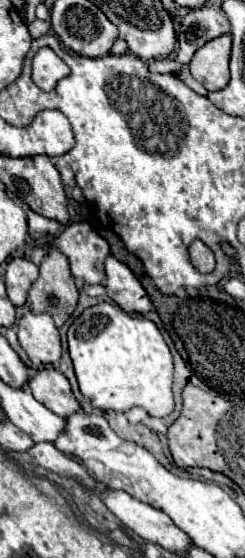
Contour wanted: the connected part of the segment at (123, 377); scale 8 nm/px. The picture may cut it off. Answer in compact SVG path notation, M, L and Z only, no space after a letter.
M98 302L96 306L86 308L68 328L68 354L72 358L80 392L94 408L102 412L106 410L128 412L134 406L142 406L150 416L156 418L168 416L174 410L172 354L160 330L148 318L128 314L118 304L112 302Z

